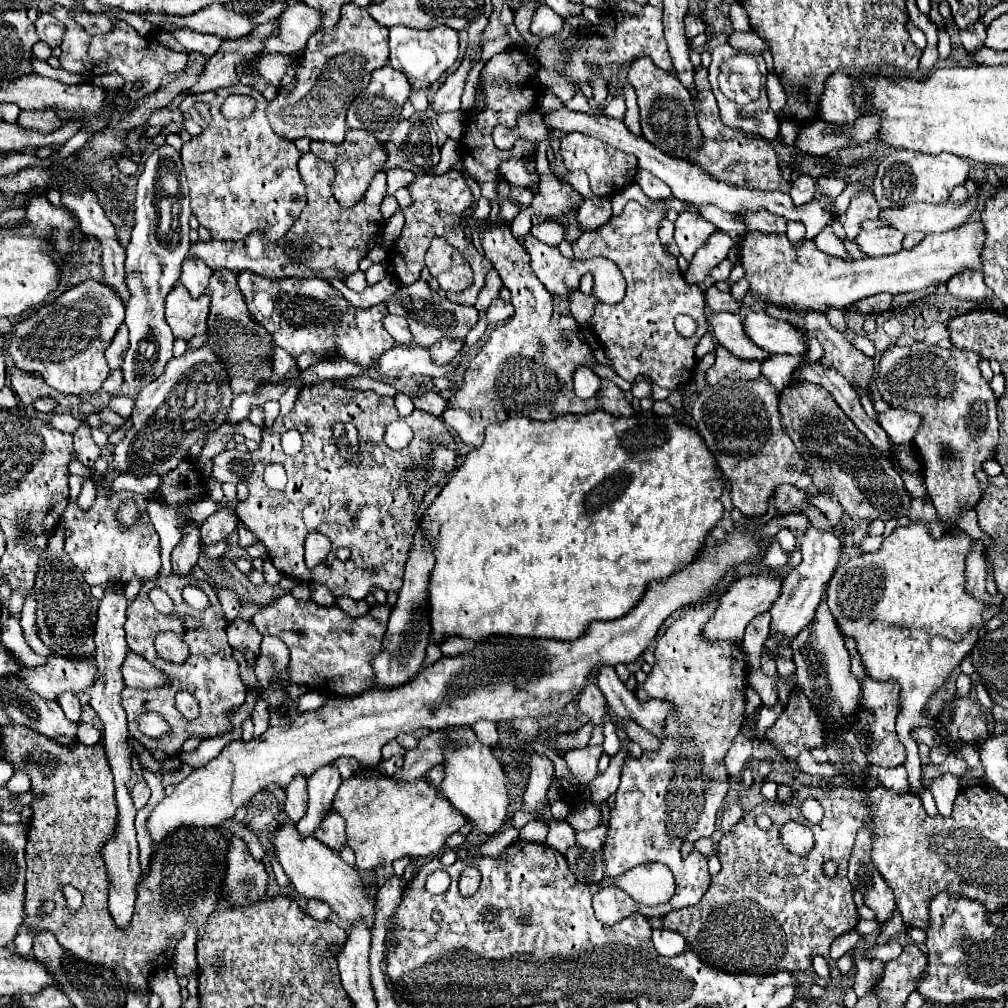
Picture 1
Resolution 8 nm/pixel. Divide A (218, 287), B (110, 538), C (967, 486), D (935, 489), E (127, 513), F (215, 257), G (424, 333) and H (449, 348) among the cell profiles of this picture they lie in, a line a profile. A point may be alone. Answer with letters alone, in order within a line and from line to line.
A
B
C D
E
F
G
H

